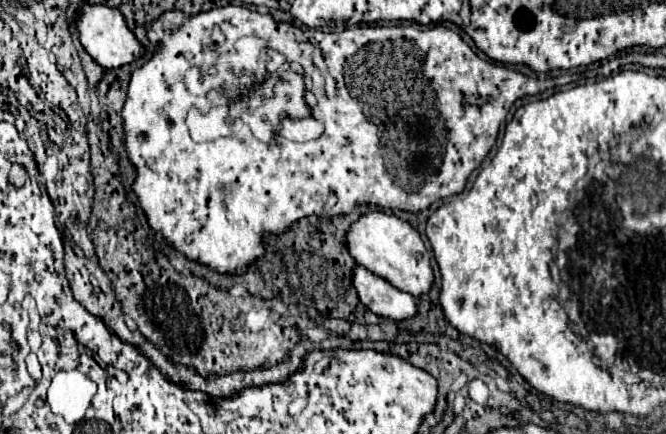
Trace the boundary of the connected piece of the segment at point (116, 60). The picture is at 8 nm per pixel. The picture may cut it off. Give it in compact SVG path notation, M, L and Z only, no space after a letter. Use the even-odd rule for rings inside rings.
M85 4L77 26L81 34L81 44L95 58L95 62L101 64L103 68L121 68L125 64L135 62L139 56L145 54L145 46L129 30L125 16L117 8L109 8L103 4L95 4L95 6Z

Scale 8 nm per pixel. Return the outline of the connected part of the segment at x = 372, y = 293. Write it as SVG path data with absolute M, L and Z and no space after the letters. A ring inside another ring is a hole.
M359 264L353 266L353 286L359 294L359 300L379 316L403 320L417 312L415 298L411 294L395 288L385 278L369 272Z

